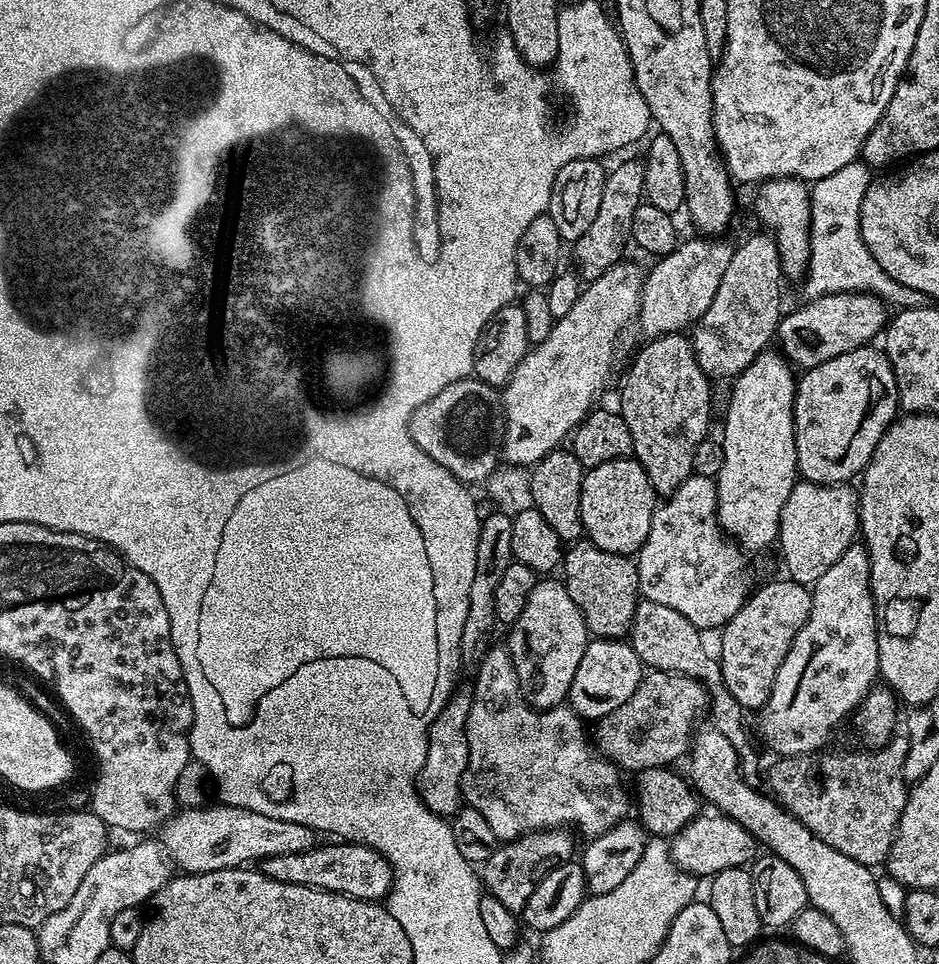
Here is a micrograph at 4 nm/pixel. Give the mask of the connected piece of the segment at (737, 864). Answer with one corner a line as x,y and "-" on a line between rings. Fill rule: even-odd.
697,814
670,840
673,862
697,878
711,878
722,870
743,868
758,852
756,839
749,834
746,826
734,822
729,816
711,815

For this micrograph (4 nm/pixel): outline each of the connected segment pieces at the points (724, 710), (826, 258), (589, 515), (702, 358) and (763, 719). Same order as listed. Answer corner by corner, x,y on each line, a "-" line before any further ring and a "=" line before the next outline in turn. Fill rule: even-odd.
642,598
635,608
634,622
631,624
628,641
645,667
655,671
678,673
703,683
708,691
708,714
711,723
729,739
730,746
734,747
735,753
741,759
741,767
750,772
756,766
756,752
744,726
746,710
725,686
719,659
713,653
711,655
708,652
702,636
701,629
696,628
678,610
=
857,162
842,166
842,170
834,170
834,174
826,174
826,178
811,185
812,260
803,281
805,297
815,298
839,292
871,292
889,305
920,308
920,296
916,296
918,290
910,290
890,278
890,274
878,266
862,236
862,198
866,198
866,190
873,179
869,165
=
634,458
602,462
584,473
581,484
581,526
583,535
594,546
610,554
632,556
639,552
650,534
652,514
658,507
658,497
646,478
646,470
=
767,230
759,231
733,247
730,266
726,266
726,274
722,274
722,283
718,285
718,294
714,294
714,302
710,302
710,310
706,310
691,329
696,361
709,378
734,378
746,370
746,366
771,345
768,343
773,343
780,324
780,280
783,281
785,275
775,238
=
854,542
818,578
816,584
811,585
812,609
782,666
778,666
778,678
774,678
774,686
770,690
770,698
758,709
760,716
760,736
770,751
781,756
806,756
819,752
824,744
836,732
836,727
844,719
851,717
859,708
864,697
872,691
878,680
880,667
878,666
878,638
876,637
876,603
872,597
870,586
870,561
863,543

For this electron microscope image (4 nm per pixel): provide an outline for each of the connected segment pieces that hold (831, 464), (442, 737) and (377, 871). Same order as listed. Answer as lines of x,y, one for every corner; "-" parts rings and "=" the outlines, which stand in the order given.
879,347
855,348
807,369
799,377
792,407
799,475
815,484
855,481
870,462
882,434
897,419
899,402
894,370
=
468,690
460,691
453,691
434,718
428,731
426,762
422,762
422,770
416,776
416,790
422,802
435,816
445,818
455,816
464,804
462,778
466,774
466,762
470,758
466,722
470,718
472,693
=
328,842
332,844
317,843
316,847
302,853
278,854
274,857
266,857
259,861
259,871
265,872
270,878
278,882
290,882
294,886
310,886
327,892
337,892
350,898
380,902
387,897
392,890
392,868
388,860
378,850
374,850
365,844
351,842

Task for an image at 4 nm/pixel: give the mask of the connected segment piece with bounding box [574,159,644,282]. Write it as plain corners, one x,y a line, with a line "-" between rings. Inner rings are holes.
639,159
624,160
616,169
609,171
602,186
602,203
598,205
598,214
594,222
574,242
576,264
579,275
585,281
597,280
610,266
621,263
624,247
629,247
634,222
634,210
644,200
644,165

